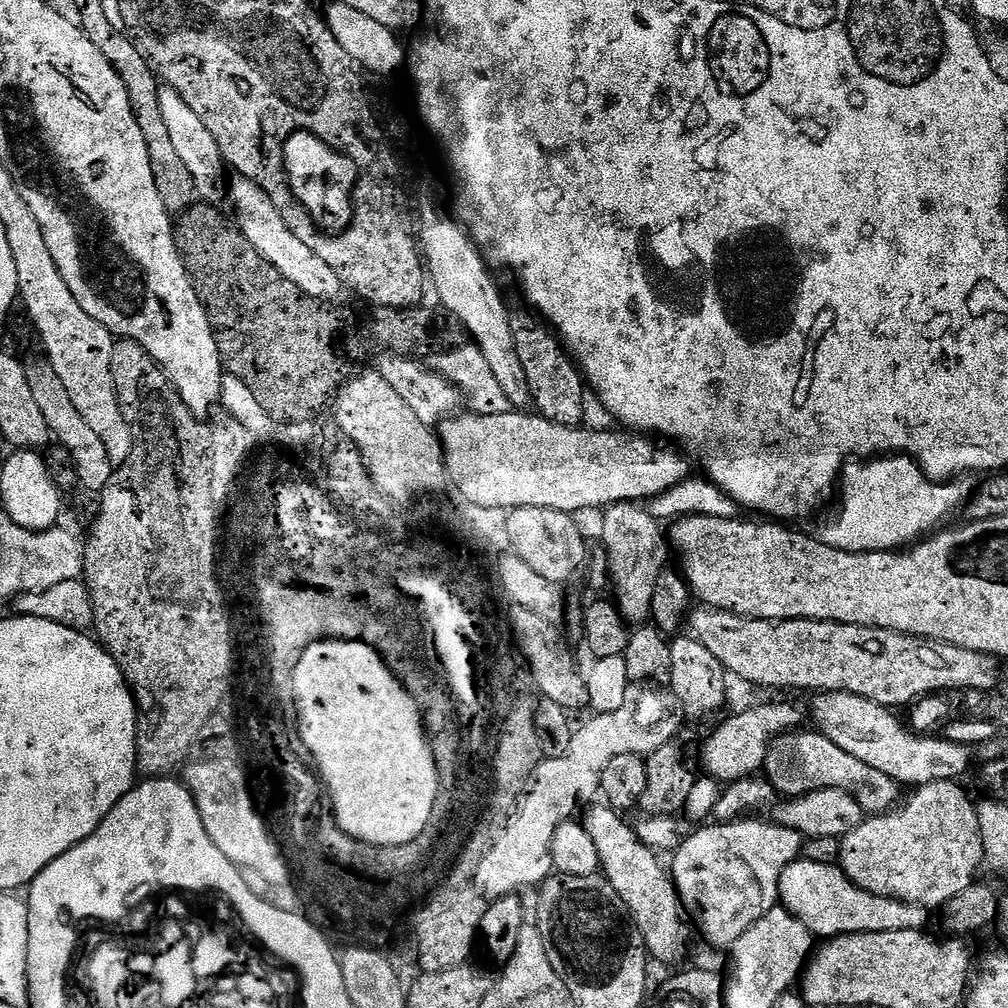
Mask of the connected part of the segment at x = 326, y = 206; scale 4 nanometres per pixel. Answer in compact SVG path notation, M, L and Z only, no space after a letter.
M296 132L284 144L284 169L292 193L313 223L328 235L339 235L352 221L352 198L359 180L356 162L308 132Z

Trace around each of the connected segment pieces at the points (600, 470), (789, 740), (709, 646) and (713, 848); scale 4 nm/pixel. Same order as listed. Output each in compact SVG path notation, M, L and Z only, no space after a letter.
M513 410L506 414L490 414L489 416L477 416L475 414L467 414L468 416L453 415L451 418L445 418L438 425L438 435L440 438L440 447L442 449L442 463L447 468L447 479L451 486L457 487L466 498L470 498L471 502L476 502L478 506L498 507L505 510L513 508L525 508L526 506L534 506L535 508L549 508L550 510L558 510L559 512L567 512L569 514L577 514L583 508L597 508L603 510L609 508L611 504L630 504L633 502L647 502L653 500L658 494L662 494L666 490L670 490L670 486L678 486L682 481L689 479L688 472L689 457L683 451L677 450L675 447L663 448L655 439L649 438L644 434L633 434L628 430L616 430L620 432L591 432L588 426L579 428L571 428L570 426L558 426L554 422L550 422L546 418L542 418L538 414L531 414L524 410Z
M819 730L804 731L780 735L768 749L766 779L781 797L795 798L807 792L833 788L849 792L866 814L887 814L897 807L902 788L894 778L882 774L882 770L874 770L874 766L866 766L866 762L858 762L854 754L846 754L842 746L834 746Z
M707 606L693 607L687 617L686 624L689 629L692 627L690 629L691 635L698 642L702 642L702 646L706 646L706 650L710 650L710 654L714 654L714 658L718 658L718 662L722 662L725 672L731 674L735 679L737 676L738 679L745 680L748 684L757 684L760 688L813 688L811 691L816 694L822 692L849 692L850 694L858 694L862 698L870 698L884 708L900 710L903 704L911 706L916 701L923 700L925 696L933 694L949 694L948 692L960 691L963 693L965 690L991 693L995 689L992 687L1000 680L1001 661L997 657L987 656L984 652L959 648L953 644L943 644L925 636L912 636L909 632L895 632L885 628L871 628L870 626L858 626L857 624L839 624L833 620L755 620L754 618L746 618L733 612Z
M748 818L712 822L709 828L697 827L700 829L693 836L685 835L681 839L671 857L670 880L675 885L683 911L692 915L693 922L700 927L709 945L723 950L731 949L736 940L742 938L742 934L746 934L754 922L758 922L758 918L762 918L769 908L777 907L782 870L801 859L806 841L799 832L783 828L778 823L763 824L760 820L744 819Z

